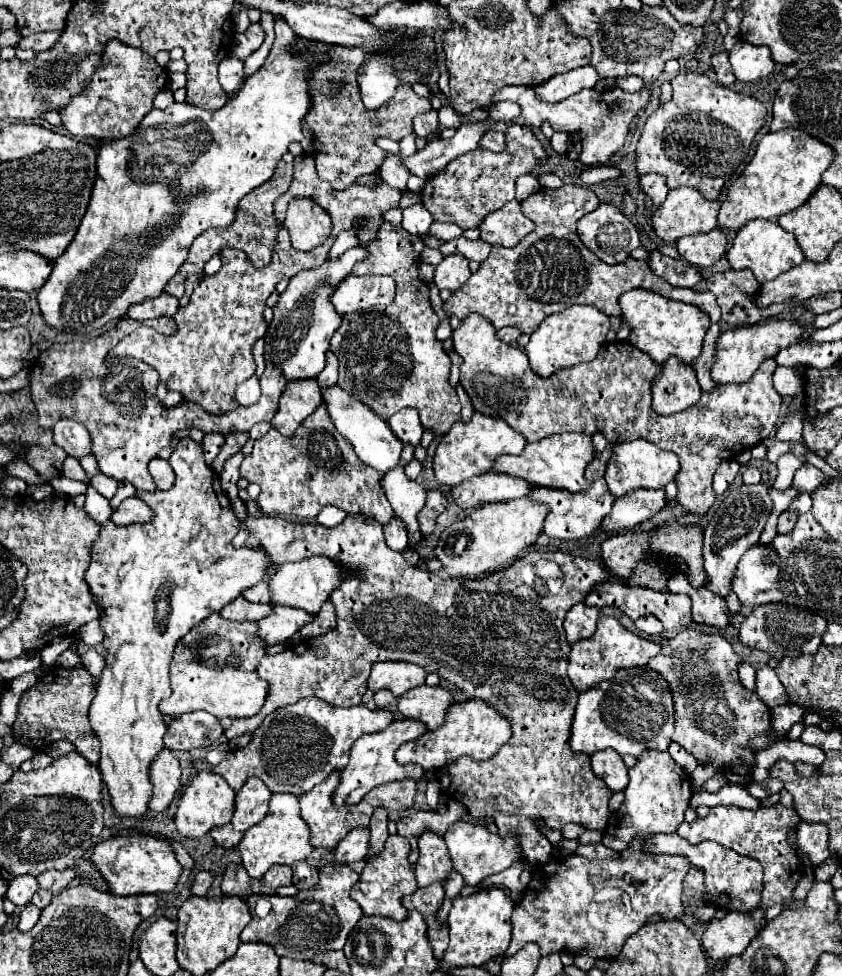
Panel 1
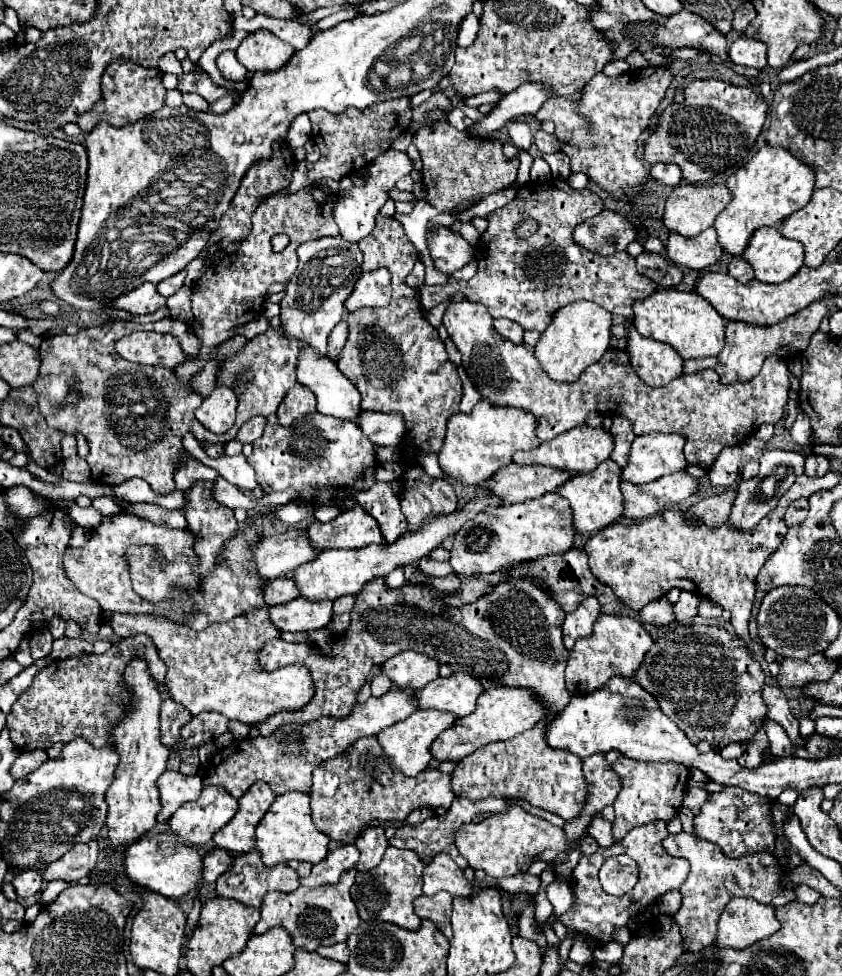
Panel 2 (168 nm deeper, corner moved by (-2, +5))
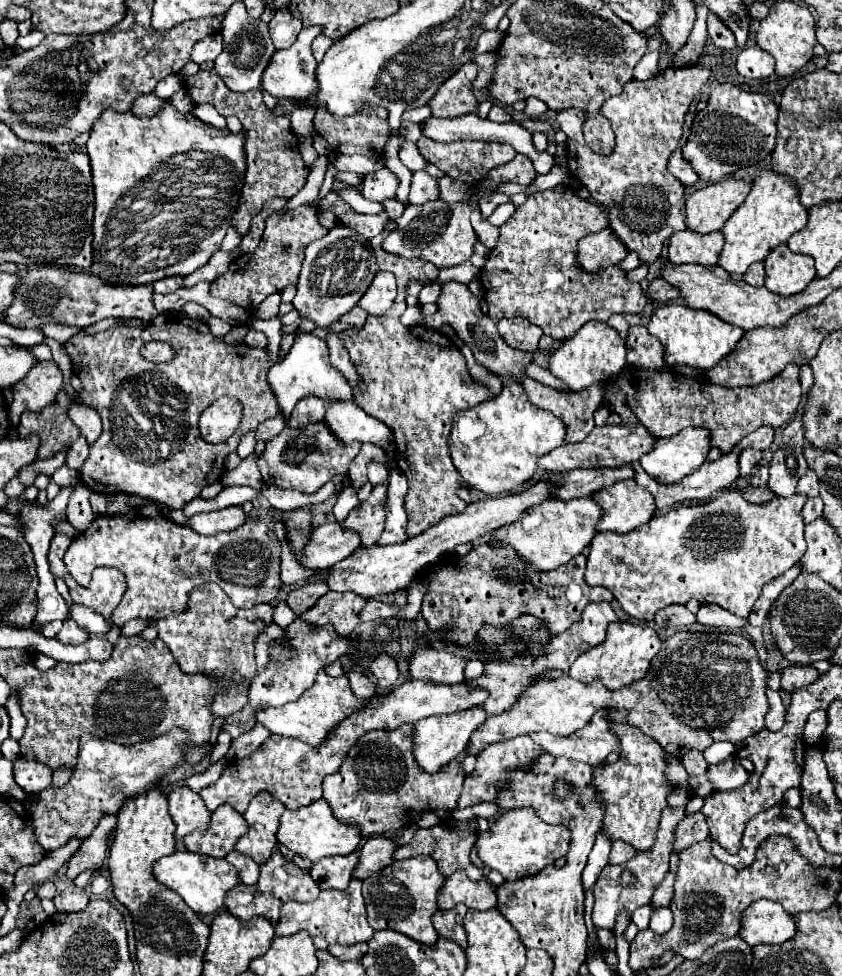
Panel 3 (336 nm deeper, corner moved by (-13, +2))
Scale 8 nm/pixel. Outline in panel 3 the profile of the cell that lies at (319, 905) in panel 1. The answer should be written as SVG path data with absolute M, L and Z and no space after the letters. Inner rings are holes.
M353 878L349 888L339 892L339 890L323 890L317 900L313 902L287 902L281 908L281 916L279 922L275 924L275 936L289 936L295 934L299 930L307 930L313 938L313 944L317 950L325 950L329 944L357 944L357 942L367 942L373 936L373 928L367 924L367 912L365 912L365 904L363 904L363 896L361 896L361 880Z

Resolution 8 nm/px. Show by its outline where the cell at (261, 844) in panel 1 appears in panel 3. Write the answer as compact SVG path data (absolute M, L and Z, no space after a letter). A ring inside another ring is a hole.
M323 798L297 810L285 810L281 816L281 826L277 830L277 844L287 846L291 852L311 862L319 862L321 858L327 858L327 856L347 856L357 850L359 842L361 842L359 828L339 822L333 816L327 800Z

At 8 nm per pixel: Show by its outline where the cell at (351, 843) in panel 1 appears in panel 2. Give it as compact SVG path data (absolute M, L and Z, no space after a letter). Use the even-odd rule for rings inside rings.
M342 845L330 851L322 863L316 863L308 877L300 878L300 884L306 887L334 885L346 869L352 869L356 865L358 855L360 853L354 845Z

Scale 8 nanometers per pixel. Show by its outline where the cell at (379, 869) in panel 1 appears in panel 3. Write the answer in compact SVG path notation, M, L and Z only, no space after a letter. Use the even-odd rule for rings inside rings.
M413 856L411 860L397 860L387 868L363 880L363 898L373 930L397 930L421 944L435 944L439 938L431 916L437 910L437 892L443 886L443 874L437 870L435 860L429 856Z

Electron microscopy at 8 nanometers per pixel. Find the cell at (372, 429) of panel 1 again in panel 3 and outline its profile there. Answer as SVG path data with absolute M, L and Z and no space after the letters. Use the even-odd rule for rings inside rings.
M299 332L289 354L283 358L283 362L275 362L271 366L271 372L267 378L271 380L271 388L275 388L275 394L279 396L279 406L283 408L286 420L290 418L291 410L297 404L297 400L305 396L319 396L327 402L351 402L353 400L353 392L351 392L347 378L329 364L325 340L317 338L311 332Z

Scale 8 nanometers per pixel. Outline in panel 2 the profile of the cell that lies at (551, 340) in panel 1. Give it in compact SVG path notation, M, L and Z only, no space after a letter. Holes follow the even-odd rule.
M578 301L574 305L566 305L560 309L548 329L542 333L540 341L536 343L536 359L540 361L542 369L554 379L554 381L576 381L582 371L600 361L600 357L610 347L610 327L612 327L612 315L602 309L600 305L594 305L592 301Z

